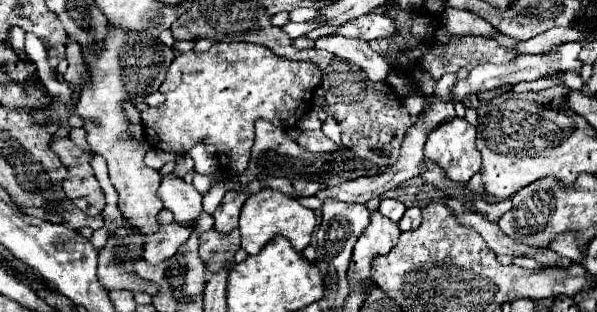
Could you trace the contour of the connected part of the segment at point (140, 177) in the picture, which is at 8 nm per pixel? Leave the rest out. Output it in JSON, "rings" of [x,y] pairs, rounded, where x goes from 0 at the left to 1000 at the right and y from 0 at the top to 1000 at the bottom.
{"rings":[[[183,77],[179,115],[159,147],[142,154],[139,167],[149,256],[136,276],[136,308],[126,340],[126,365],[139,385],[139,410],[146,423],[146,455],[152,481],[179,513],[186,583],[199,622],[203,686],[223,718],[223,731],[243,750],[240,827],[253,846],[286,827],[296,795],[317,769],[320,737],[307,731],[303,718],[270,724],[263,712],[263,686],[275,670],[263,628],[270,558],[240,526],[240,506],[246,494],[246,449],[240,436],[219,436],[206,333],[229,333],[240,308],[263,295],[270,263],[276,256],[276,231],[290,186],[290,160],[256,109],[203,96],[199,83]]]}

